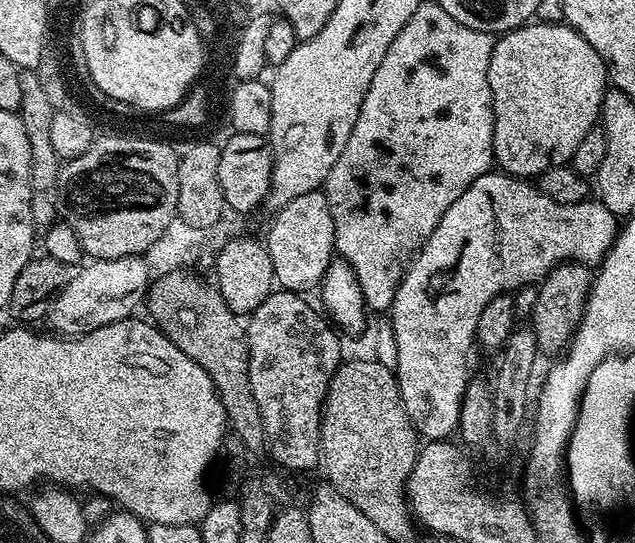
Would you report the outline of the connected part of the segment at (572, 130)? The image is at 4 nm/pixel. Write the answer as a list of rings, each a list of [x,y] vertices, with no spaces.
[[[533,20],[519,26],[516,30],[509,30],[507,34],[501,34],[493,41],[488,79],[490,80],[490,96],[492,97],[492,115],[494,116],[492,156],[495,165],[503,173],[525,180],[535,179],[544,171],[552,169],[555,166],[567,166],[571,163],[574,151],[578,149],[579,142],[586,137],[586,132],[590,132],[592,126],[597,125],[600,109],[604,103],[604,96],[610,89],[608,63],[602,60],[602,56],[598,56],[598,52],[594,52],[594,48],[590,48],[590,44],[578,31],[560,22],[544,22],[539,20]]]

